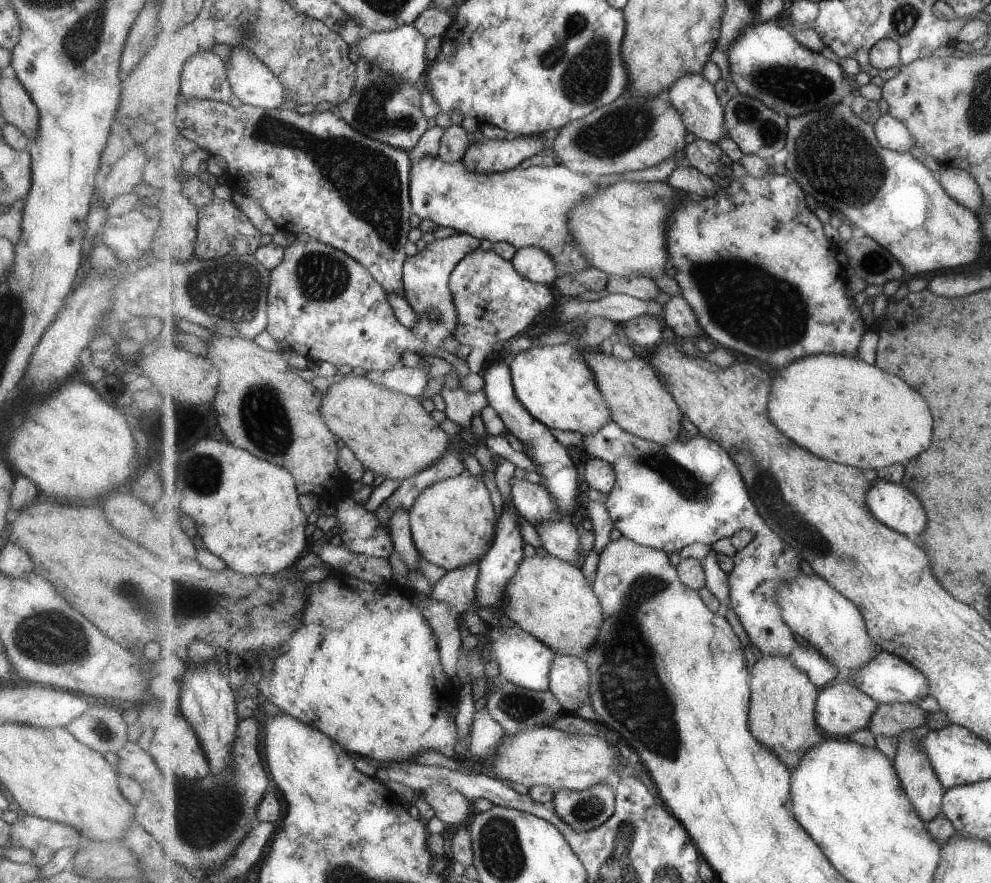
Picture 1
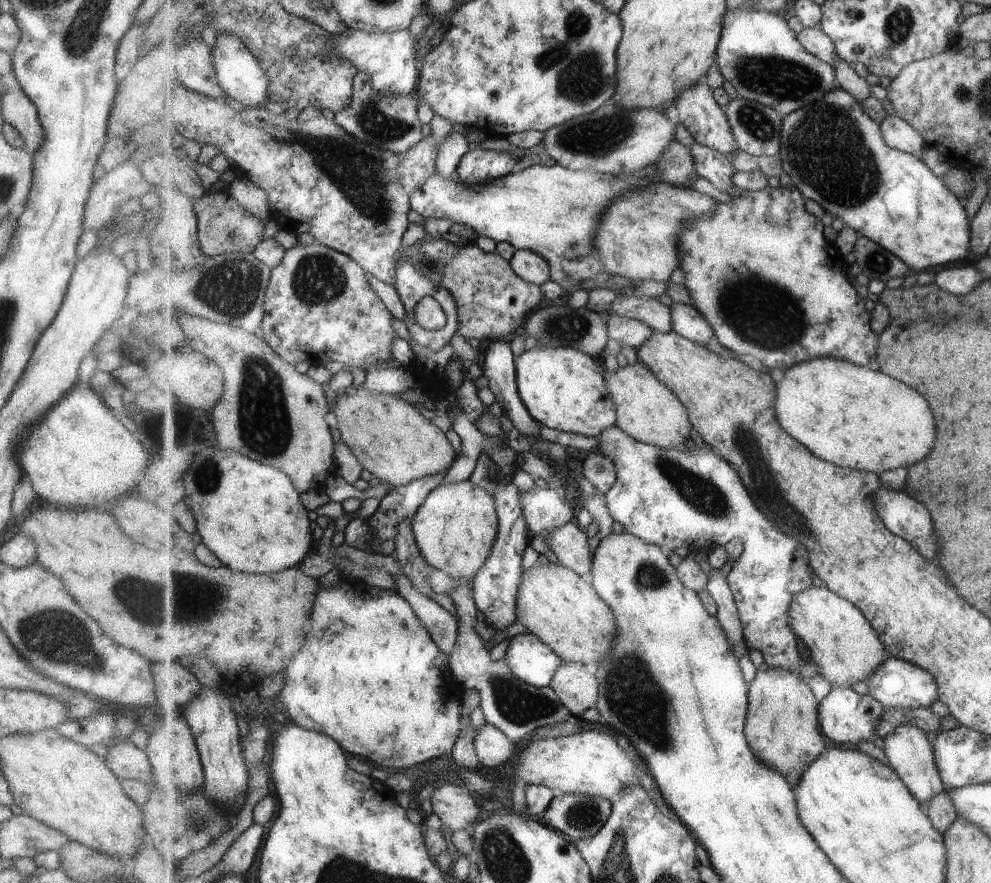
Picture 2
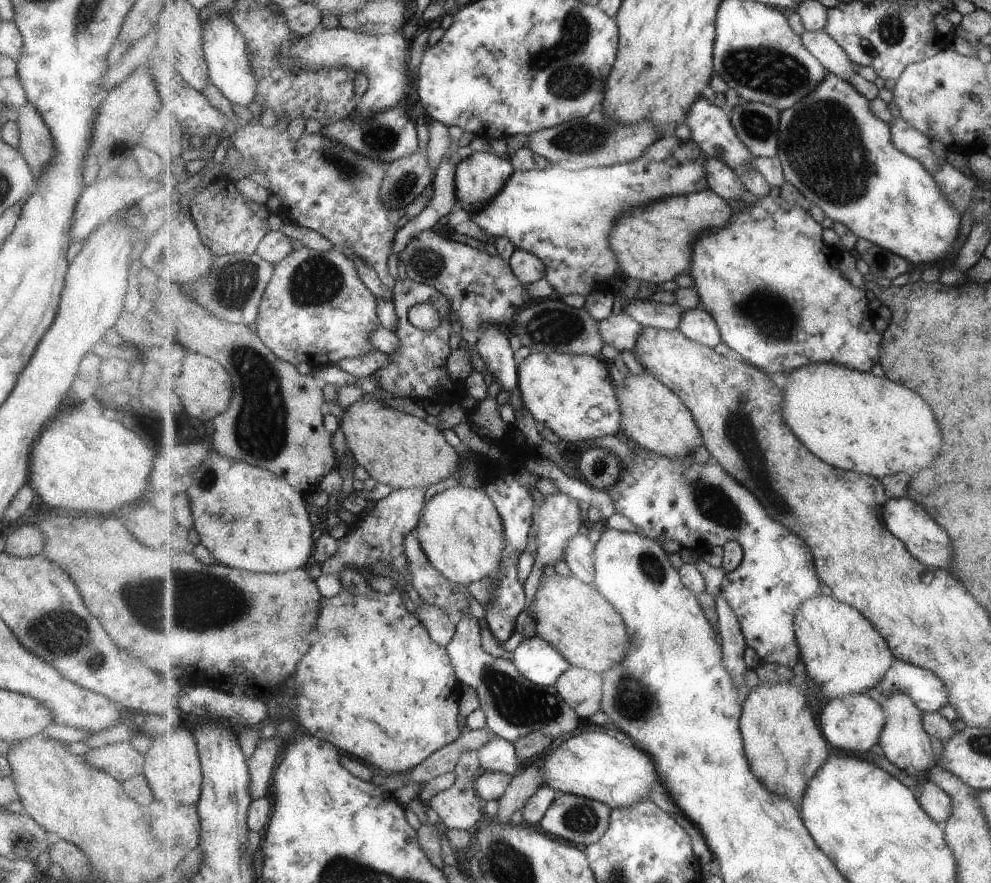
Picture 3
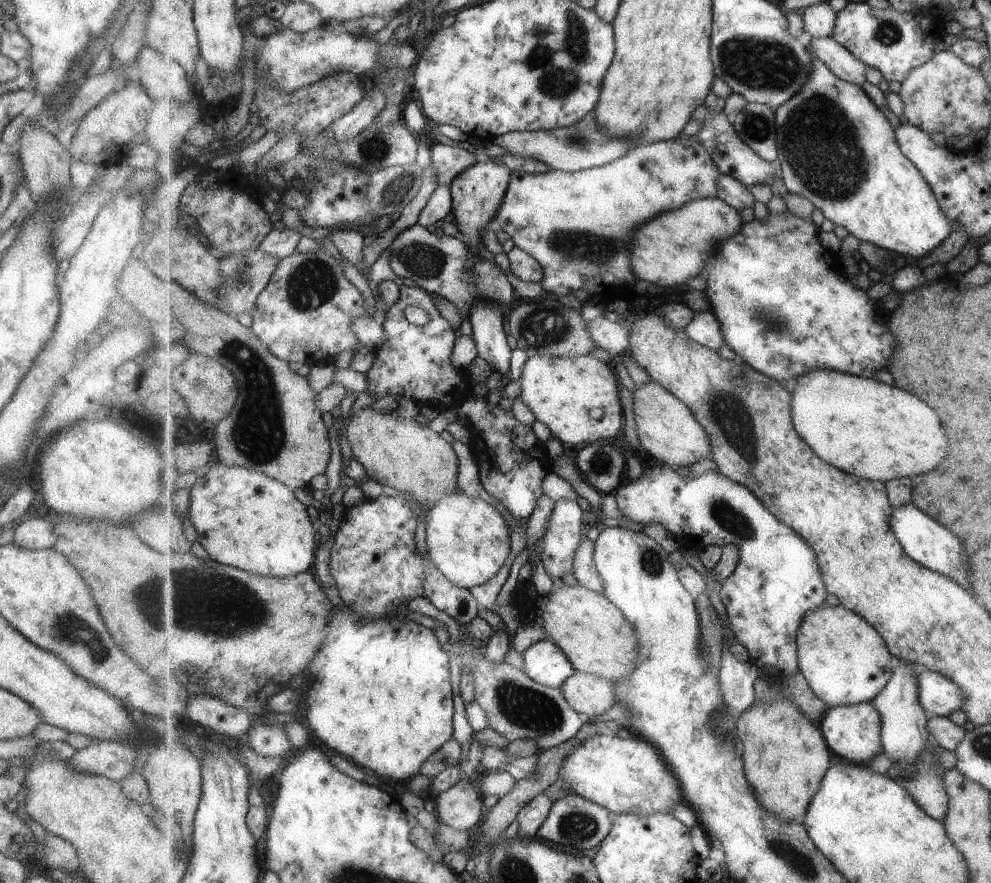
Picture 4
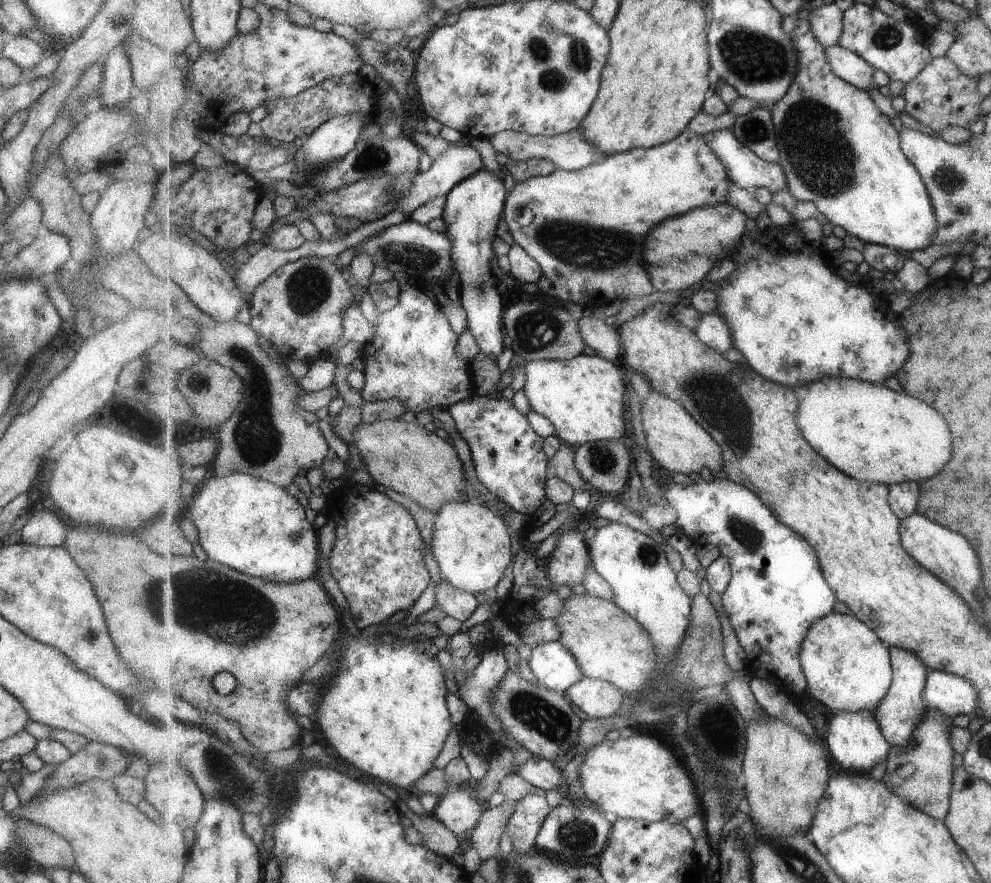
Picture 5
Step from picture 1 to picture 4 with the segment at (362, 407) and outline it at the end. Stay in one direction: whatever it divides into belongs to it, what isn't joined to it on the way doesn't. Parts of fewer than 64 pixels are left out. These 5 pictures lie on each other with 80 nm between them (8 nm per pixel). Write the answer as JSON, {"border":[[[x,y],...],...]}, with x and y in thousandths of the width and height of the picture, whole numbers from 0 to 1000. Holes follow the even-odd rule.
{"border":[[[366,462],[366,464],[355,467],[349,476],[348,493],[354,503],[357,519],[369,533],[370,542],[378,547],[396,552],[408,559],[415,559],[423,566],[423,570],[432,566],[434,570],[441,571],[449,559],[457,559],[464,555],[464,523],[460,508],[447,494],[444,494],[443,489],[423,480],[416,473],[397,472],[394,469],[377,467],[374,462]]]}

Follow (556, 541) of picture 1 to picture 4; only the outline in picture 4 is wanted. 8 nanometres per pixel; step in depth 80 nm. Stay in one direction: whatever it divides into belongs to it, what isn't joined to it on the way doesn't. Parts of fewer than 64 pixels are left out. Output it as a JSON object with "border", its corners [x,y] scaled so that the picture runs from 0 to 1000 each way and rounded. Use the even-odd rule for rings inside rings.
{"border":[[[589,608],[586,618],[580,625],[579,652],[583,660],[594,668],[610,672],[610,659],[602,648],[600,633],[600,614]]]}

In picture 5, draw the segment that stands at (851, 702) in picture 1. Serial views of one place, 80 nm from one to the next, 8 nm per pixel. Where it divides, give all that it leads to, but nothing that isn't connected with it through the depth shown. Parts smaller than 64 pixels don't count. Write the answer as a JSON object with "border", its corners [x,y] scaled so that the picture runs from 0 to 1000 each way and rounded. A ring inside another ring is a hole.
{"border":[[[879,805],[844,806],[838,814],[837,829],[830,839],[851,873],[870,877],[877,877],[885,865],[895,863],[902,846],[889,827],[884,807]]]}

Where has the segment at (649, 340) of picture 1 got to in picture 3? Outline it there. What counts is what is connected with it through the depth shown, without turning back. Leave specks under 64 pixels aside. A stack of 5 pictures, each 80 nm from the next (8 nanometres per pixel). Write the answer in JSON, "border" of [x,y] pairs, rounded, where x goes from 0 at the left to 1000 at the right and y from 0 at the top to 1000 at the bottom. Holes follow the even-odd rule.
{"border":[[[622,351],[614,361],[605,365],[605,371],[610,388],[628,400],[629,398],[640,398],[641,390],[651,369],[645,367],[631,353]]]}

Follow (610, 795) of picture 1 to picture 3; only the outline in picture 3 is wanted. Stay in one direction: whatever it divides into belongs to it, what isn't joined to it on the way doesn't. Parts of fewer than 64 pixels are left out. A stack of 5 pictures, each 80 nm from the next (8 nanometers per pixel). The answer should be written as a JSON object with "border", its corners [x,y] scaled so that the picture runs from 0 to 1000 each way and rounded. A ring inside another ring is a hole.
{"border":[[[568,898],[550,922],[545,938],[547,942],[556,945],[558,948],[574,951],[576,956],[589,960],[608,949],[615,939],[617,923],[618,916],[613,911],[608,911],[608,908]]]}

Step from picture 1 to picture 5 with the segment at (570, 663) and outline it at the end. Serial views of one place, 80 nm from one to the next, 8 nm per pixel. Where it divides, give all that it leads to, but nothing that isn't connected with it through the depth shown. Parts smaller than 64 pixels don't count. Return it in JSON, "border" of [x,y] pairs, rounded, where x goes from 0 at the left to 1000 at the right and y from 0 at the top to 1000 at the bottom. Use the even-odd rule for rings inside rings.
{"border":[[[590,766],[574,779],[572,790],[596,814],[620,812],[629,800],[629,784],[625,778]]]}

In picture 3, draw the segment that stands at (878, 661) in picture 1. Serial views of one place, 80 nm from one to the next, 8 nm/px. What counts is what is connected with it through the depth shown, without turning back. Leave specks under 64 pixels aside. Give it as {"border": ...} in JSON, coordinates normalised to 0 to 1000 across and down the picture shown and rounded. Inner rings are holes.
{"border":[[[907,746],[901,750],[900,757],[897,757],[897,761],[891,766],[887,778],[893,788],[895,786],[901,788],[905,784],[915,786],[921,793],[921,797],[932,807],[948,806],[950,802],[954,801],[954,797],[958,797],[958,779],[954,777],[954,772],[943,761]]]}

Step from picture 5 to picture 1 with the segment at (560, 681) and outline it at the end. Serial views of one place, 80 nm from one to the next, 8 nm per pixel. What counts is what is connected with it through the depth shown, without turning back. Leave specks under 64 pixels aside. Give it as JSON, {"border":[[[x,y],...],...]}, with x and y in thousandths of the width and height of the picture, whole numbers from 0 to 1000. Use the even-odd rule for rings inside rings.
{"border":[[[523,709],[508,712],[497,711],[491,720],[494,721],[493,747],[499,749],[504,754],[508,769],[537,783],[555,781],[555,763],[562,741],[558,735]]]}

